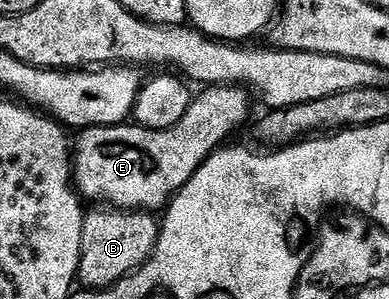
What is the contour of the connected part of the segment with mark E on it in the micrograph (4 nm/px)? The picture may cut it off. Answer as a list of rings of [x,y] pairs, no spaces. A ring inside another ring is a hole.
[[[210,87],[201,92],[193,98],[186,117],[170,129],[151,131],[139,125],[83,128],[74,139],[77,192],[85,200],[97,199],[97,204],[121,211],[156,213],[167,208],[213,151],[227,144],[248,119],[250,95],[245,88]]]

